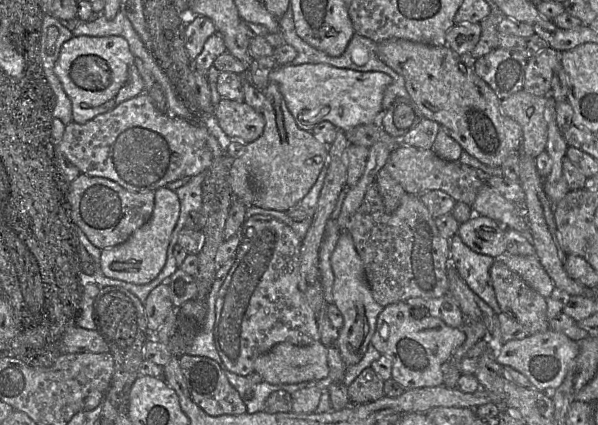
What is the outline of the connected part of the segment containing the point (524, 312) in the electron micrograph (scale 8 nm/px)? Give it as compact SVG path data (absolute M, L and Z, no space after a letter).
M502 258L495 259L489 275L502 313L522 325L530 334L549 329L546 298L511 271Z

